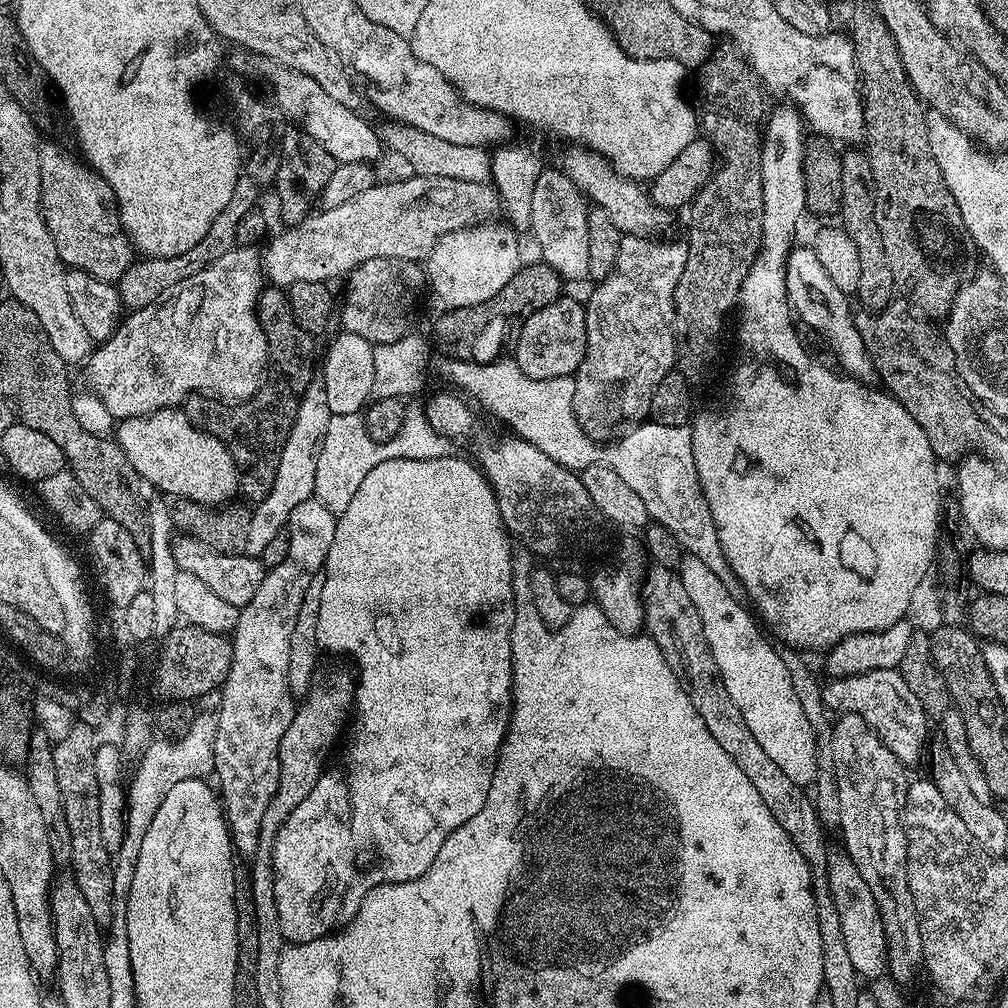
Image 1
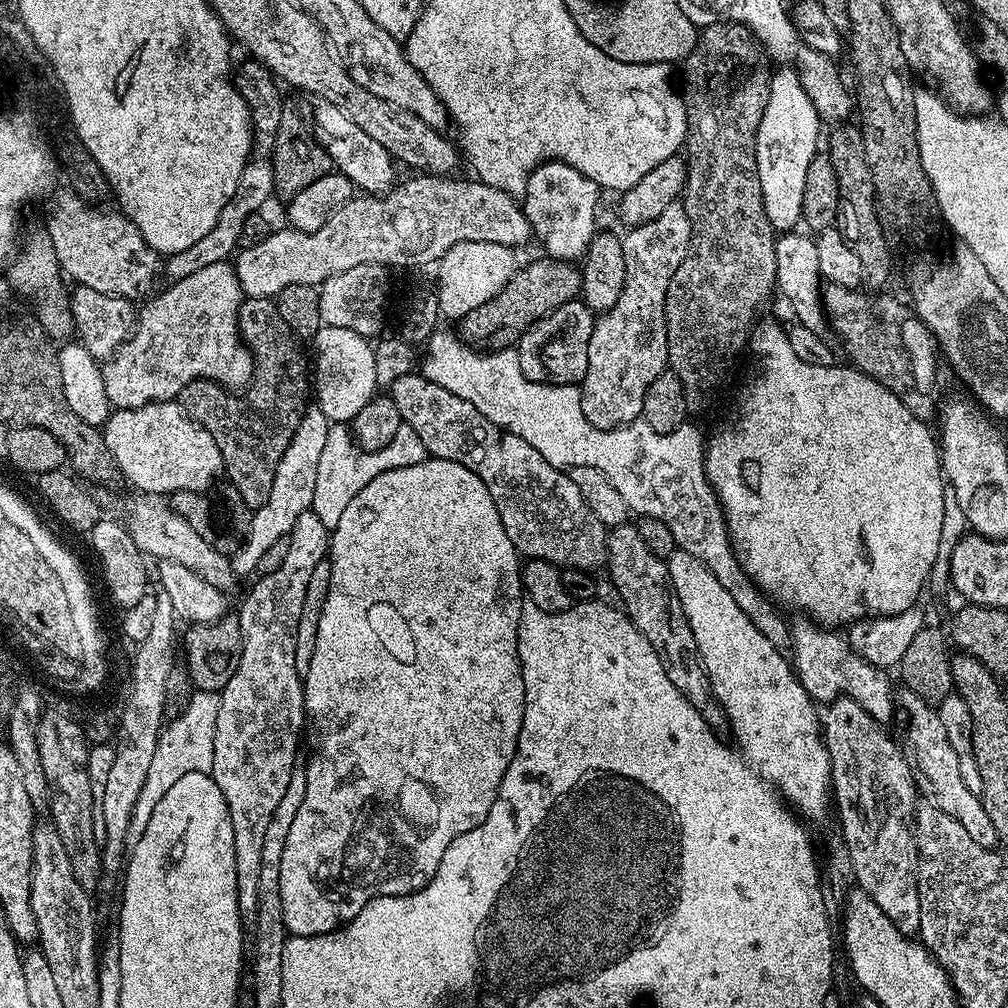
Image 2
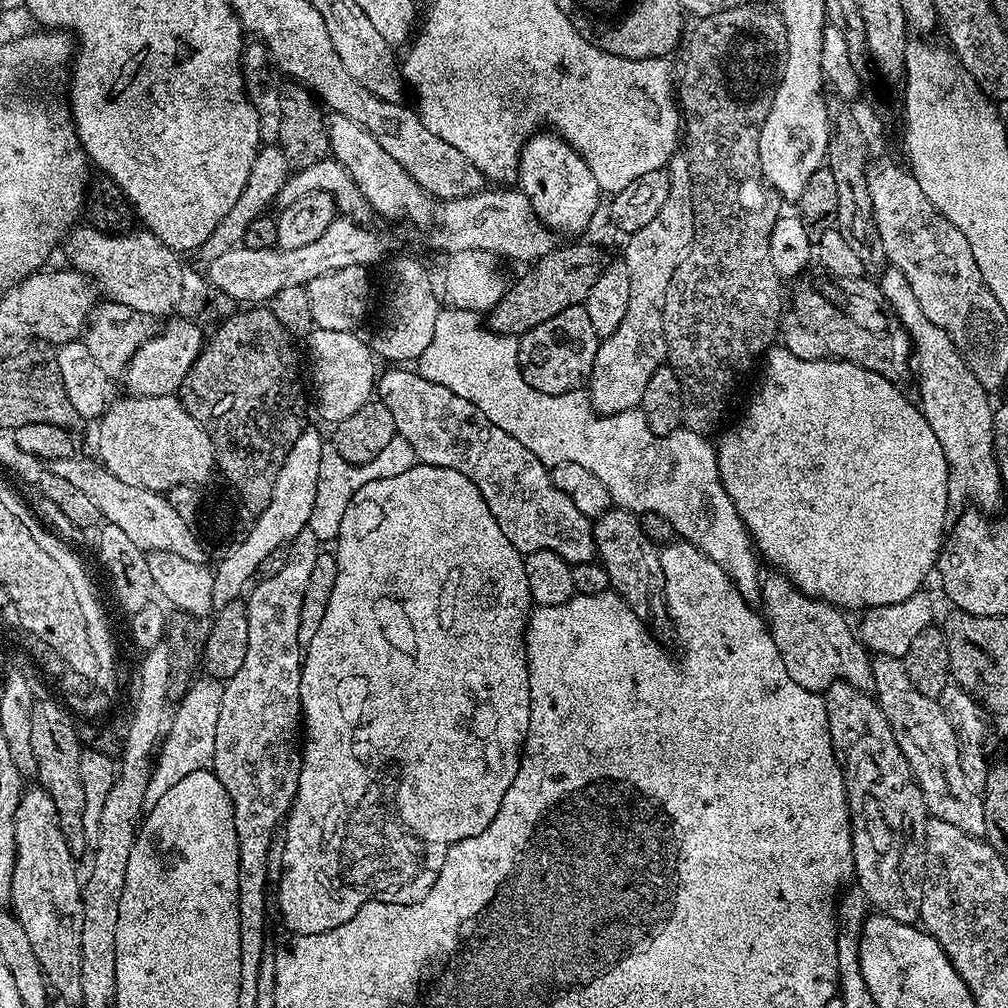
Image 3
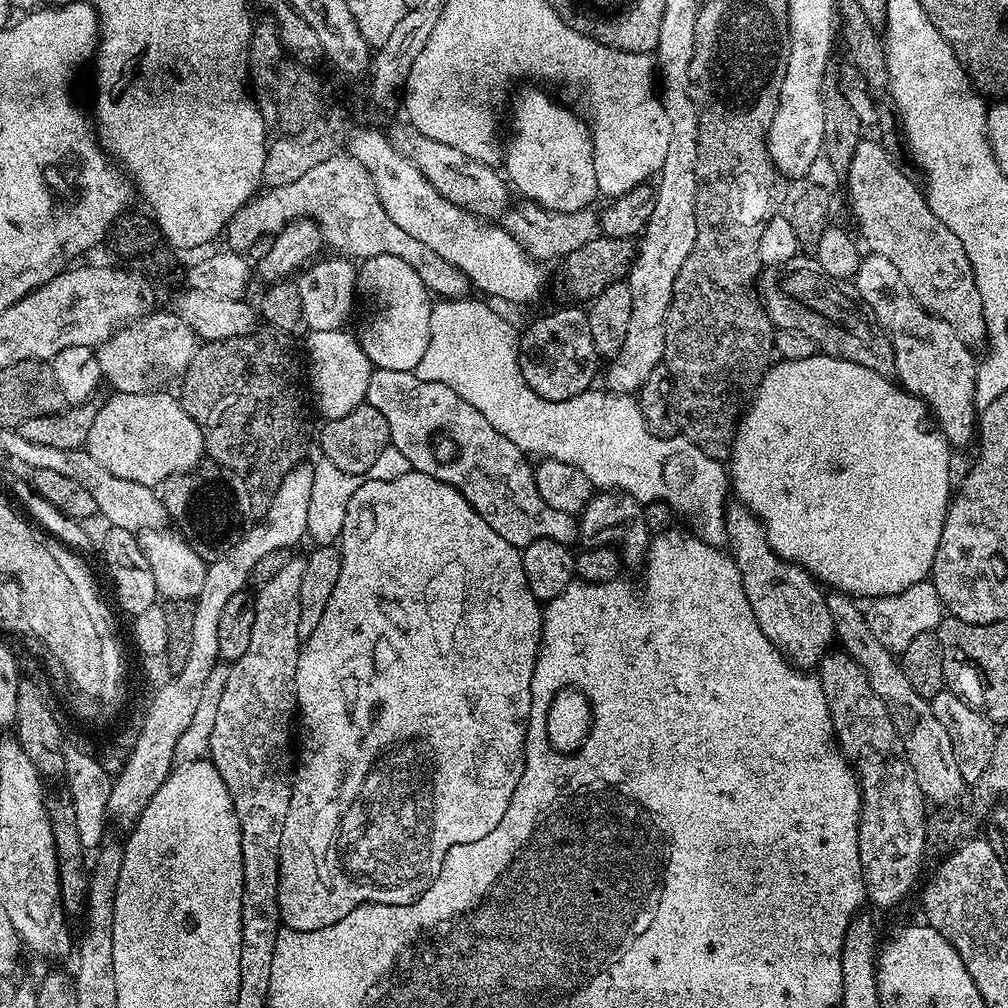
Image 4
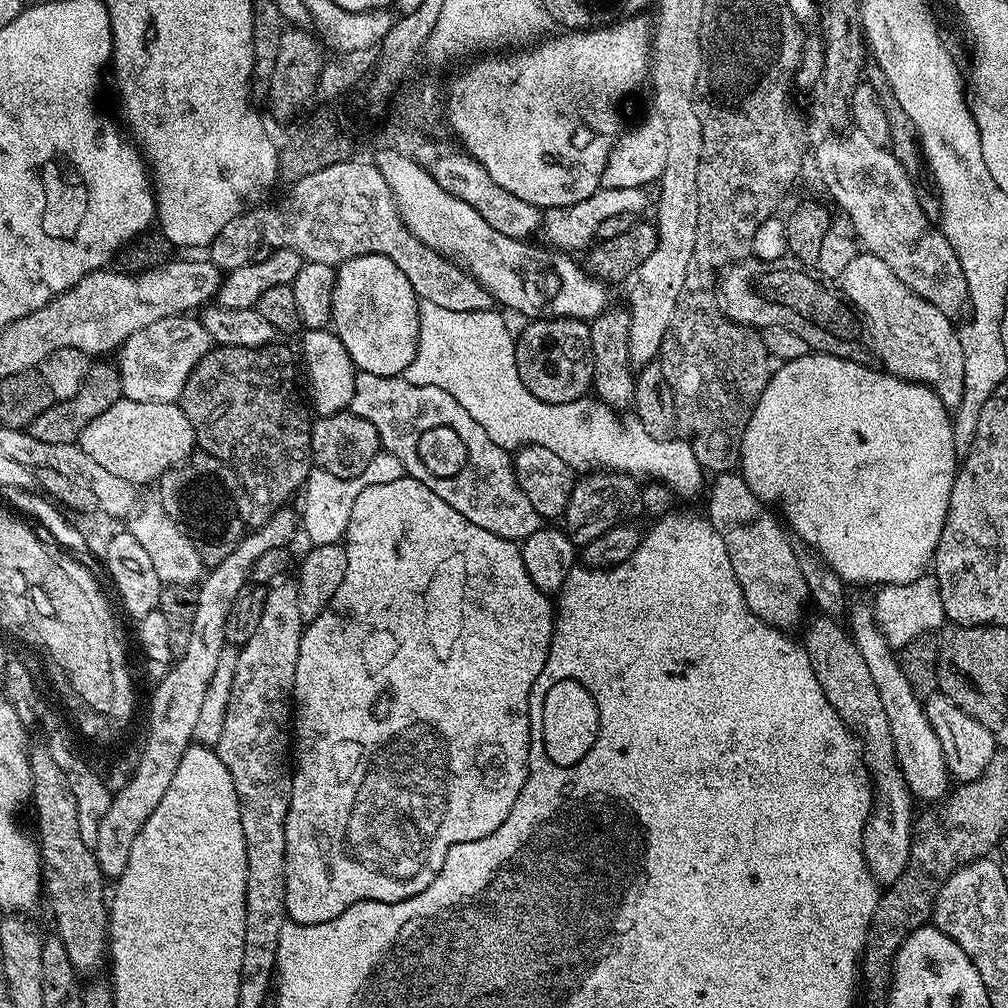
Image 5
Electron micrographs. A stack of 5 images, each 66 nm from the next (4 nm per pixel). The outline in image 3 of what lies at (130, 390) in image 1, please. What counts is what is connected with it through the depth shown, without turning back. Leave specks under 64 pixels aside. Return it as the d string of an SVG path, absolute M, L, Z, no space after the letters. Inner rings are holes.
M172 318L164 329L157 331L130 358L124 369L122 383L125 384L127 395L130 396L171 396L179 393L182 382L200 357L200 350L206 343L206 332L196 325L192 318Z

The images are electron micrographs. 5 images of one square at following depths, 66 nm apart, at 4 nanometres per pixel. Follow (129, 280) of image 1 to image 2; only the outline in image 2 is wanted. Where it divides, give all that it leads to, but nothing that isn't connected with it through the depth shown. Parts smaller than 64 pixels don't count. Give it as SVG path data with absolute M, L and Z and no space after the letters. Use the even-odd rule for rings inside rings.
M264 158L249 159L248 165L242 170L242 178L238 178L238 187L235 188L230 202L222 206L222 214L218 214L218 222L214 222L214 230L209 230L199 242L194 242L190 250L182 250L167 257L162 264L163 275L168 275L167 279L175 282L196 273L197 270L203 270L206 266L214 266L214 262L228 260L237 251L246 218L250 218L250 214L260 212L263 204L268 199L273 199L275 191L276 183L271 163Z

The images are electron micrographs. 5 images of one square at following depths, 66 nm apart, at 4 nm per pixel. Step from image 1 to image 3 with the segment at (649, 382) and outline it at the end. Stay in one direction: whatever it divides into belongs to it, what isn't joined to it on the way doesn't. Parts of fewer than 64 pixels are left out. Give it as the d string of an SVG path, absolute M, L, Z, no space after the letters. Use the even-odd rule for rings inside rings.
M684 154L673 155L666 165L668 173L668 193L666 202L662 202L662 210L654 214L654 219L642 230L631 233L627 237L628 245L624 248L622 259L630 270L630 306L626 306L626 314L622 322L618 322L618 330L614 334L603 337L596 351L592 377L588 380L586 391L592 402L592 409L602 416L613 416L639 405L642 394L646 390L646 382L650 382L650 374L665 363L668 351L662 330L662 310L666 298L666 286L670 286L670 278L674 278L674 270L680 260L692 248L694 238L694 214L692 213L692 179L688 169L688 157Z

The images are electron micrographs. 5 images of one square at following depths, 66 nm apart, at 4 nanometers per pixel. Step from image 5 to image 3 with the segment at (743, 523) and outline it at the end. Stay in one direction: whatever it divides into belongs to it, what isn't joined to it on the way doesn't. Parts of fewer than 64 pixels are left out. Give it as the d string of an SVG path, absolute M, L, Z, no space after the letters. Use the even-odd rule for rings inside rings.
M765 575L760 581L760 604L768 633L772 635L774 646L778 646L782 666L786 666L786 674L790 674L798 686L811 692L823 693L835 680L844 680L855 688L871 689L872 666L869 657L853 625L851 628L843 616L845 613L825 600L807 596L794 587L788 577L771 575Z

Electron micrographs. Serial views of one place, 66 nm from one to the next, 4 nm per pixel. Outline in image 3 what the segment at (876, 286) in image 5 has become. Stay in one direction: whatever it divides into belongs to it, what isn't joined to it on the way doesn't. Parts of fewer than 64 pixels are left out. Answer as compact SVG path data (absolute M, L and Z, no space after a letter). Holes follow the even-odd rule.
M885 267L879 280L881 297L890 305L912 342L910 368L914 376L916 372L920 413L926 418L930 430L934 430L934 438L938 438L938 446L942 446L948 469L958 469L966 474L969 501L979 511L993 513L992 510L997 511L1001 507L999 504L1004 485L1000 480L1000 467L996 462L996 447L992 437L994 404L988 401L989 389L978 382L974 370L966 366L950 334L946 334L942 326L934 326L934 322L922 314L922 306L918 306L918 298L914 298L914 290L910 290L910 282L906 282L906 274L902 274L902 270Z

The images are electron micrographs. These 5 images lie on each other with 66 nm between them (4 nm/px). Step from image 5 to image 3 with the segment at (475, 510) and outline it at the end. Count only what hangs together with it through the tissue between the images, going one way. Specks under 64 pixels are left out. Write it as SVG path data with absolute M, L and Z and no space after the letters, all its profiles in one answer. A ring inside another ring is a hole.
M404 366L389 368L389 372L379 373L378 398L394 414L397 433L410 442L419 463L466 474L490 506L498 530L521 554L552 550L570 565L590 564L597 559L593 521L554 486L549 465L526 450L518 438L510 438L506 430L491 424L478 406L458 398L454 390L422 378L419 371L407 372Z

